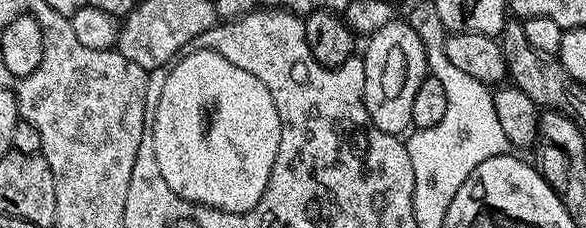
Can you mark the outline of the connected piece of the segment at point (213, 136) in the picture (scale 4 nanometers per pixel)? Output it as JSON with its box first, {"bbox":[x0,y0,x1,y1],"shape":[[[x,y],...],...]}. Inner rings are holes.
{"bbox":[151,48,281,212],"shape":[[[209,48],[181,56],[165,74],[161,94],[157,98],[157,110],[151,114],[151,139],[155,158],[159,158],[161,163],[161,177],[169,181],[185,200],[196,204],[217,208],[220,212],[253,208],[259,198],[263,198],[275,166],[275,154],[279,154],[281,123],[271,90],[267,90],[255,74],[239,70],[235,62],[227,62],[223,54]]]}

